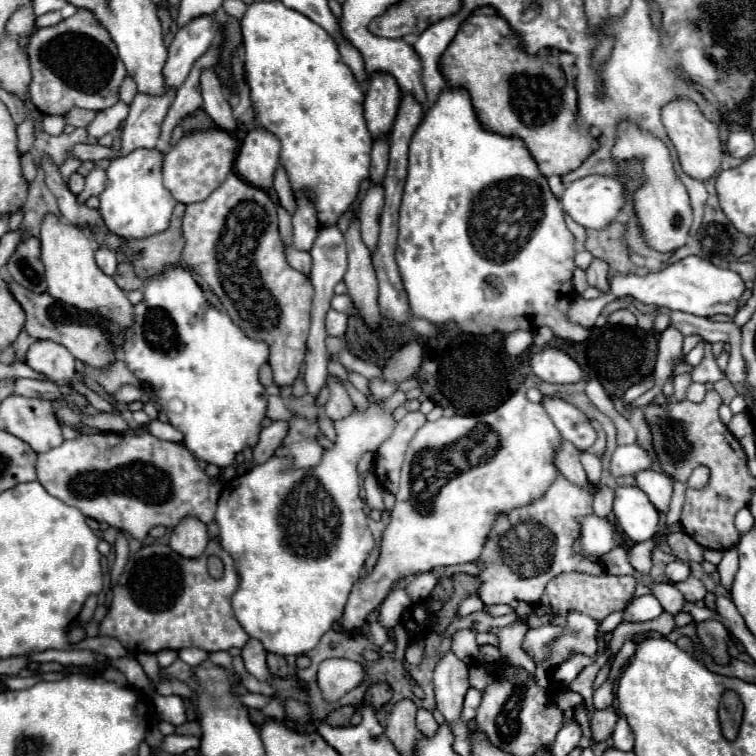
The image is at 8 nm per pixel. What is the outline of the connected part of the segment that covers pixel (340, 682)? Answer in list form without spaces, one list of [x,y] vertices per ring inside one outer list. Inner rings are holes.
[[[325,659],[317,669],[317,685],[325,701],[339,701],[359,687],[367,677],[367,669],[357,661]]]

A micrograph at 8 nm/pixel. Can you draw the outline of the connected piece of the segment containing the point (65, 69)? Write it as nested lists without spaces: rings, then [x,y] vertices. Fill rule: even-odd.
[[[77,9],[73,17],[33,33],[27,57],[33,77],[31,91],[35,91],[31,99],[41,113],[67,115],[73,107],[103,111],[119,101],[119,87],[127,71],[113,41],[109,47],[109,33],[87,9]]]

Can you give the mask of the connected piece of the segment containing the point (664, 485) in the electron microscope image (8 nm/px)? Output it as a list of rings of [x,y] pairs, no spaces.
[[[651,469],[637,473],[637,487],[651,499],[659,513],[669,513],[671,497],[673,497],[673,481],[665,473],[657,473]]]

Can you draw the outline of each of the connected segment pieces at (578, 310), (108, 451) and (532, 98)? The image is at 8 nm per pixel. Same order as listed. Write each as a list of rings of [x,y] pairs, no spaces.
[[[685,257],[673,265],[657,271],[657,273],[647,273],[647,275],[615,273],[611,279],[611,291],[607,295],[601,295],[599,299],[593,299],[593,301],[575,299],[571,303],[571,309],[569,309],[569,319],[575,323],[581,323],[585,327],[593,327],[601,309],[609,301],[619,299],[619,297],[633,297],[633,299],[647,303],[647,305],[685,311],[691,315],[701,315],[701,317],[713,317],[717,313],[735,315],[743,291],[745,291],[745,283],[735,271],[715,267],[713,263],[707,263],[707,259]]]
[[[139,427],[133,433],[79,433],[75,439],[67,439],[63,445],[39,453],[35,471],[37,481],[53,497],[71,507],[77,507],[85,517],[107,523],[109,527],[115,527],[137,541],[143,541],[157,525],[175,527],[187,517],[197,517],[203,523],[211,523],[215,519],[215,509],[223,487],[219,481],[211,481],[211,477],[205,475],[197,459],[191,455],[191,451],[187,451],[183,443],[161,441],[153,437],[145,427]]]
[[[499,15],[467,17],[445,49],[439,69],[447,87],[469,91],[477,119],[487,131],[523,139],[541,175],[565,175],[577,169],[597,149],[597,139],[591,139],[589,131],[577,123],[569,105],[563,101],[565,75],[557,59],[553,55],[527,55],[507,21]]]

